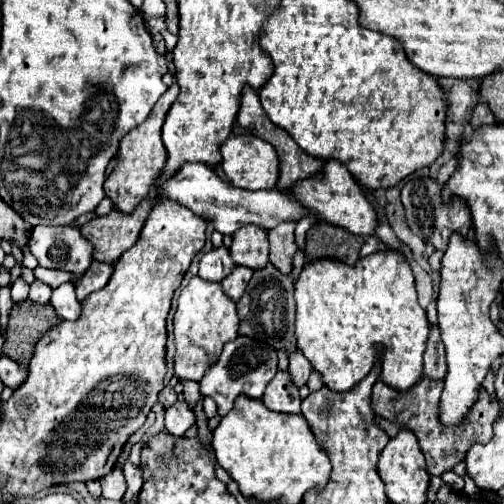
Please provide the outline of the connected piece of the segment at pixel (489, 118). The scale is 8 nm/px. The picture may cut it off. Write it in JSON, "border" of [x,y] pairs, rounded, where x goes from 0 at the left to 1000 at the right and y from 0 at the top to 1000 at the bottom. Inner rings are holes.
{"border":[[[950,200],[942,212],[942,224],[935,232],[935,252],[954,256],[962,248],[982,248],[982,232],[978,232],[974,216],[962,208],[962,200]]]}

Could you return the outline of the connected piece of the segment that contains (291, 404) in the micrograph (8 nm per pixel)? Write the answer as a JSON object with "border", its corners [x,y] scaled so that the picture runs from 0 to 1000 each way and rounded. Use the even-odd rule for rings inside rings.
{"border":[[[554,736],[526,772],[518,792],[538,815],[597,819],[597,788],[589,764],[577,756],[573,736]]]}

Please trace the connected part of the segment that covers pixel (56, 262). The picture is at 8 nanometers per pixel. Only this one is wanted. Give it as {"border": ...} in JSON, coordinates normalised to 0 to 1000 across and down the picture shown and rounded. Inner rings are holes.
{"border":[[[77,446],[62,458],[58,498],[81,530],[145,538],[153,550],[185,522],[185,486],[161,470],[153,446]]]}

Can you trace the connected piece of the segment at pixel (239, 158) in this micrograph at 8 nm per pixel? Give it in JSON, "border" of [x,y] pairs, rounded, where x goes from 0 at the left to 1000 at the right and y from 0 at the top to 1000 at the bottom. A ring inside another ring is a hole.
{"border":[[[458,268],[442,288],[438,288],[438,327],[450,347],[450,355],[494,379],[514,379],[514,375],[542,375],[550,371],[554,359],[554,312],[550,300],[534,280],[522,280],[506,268]]]}

